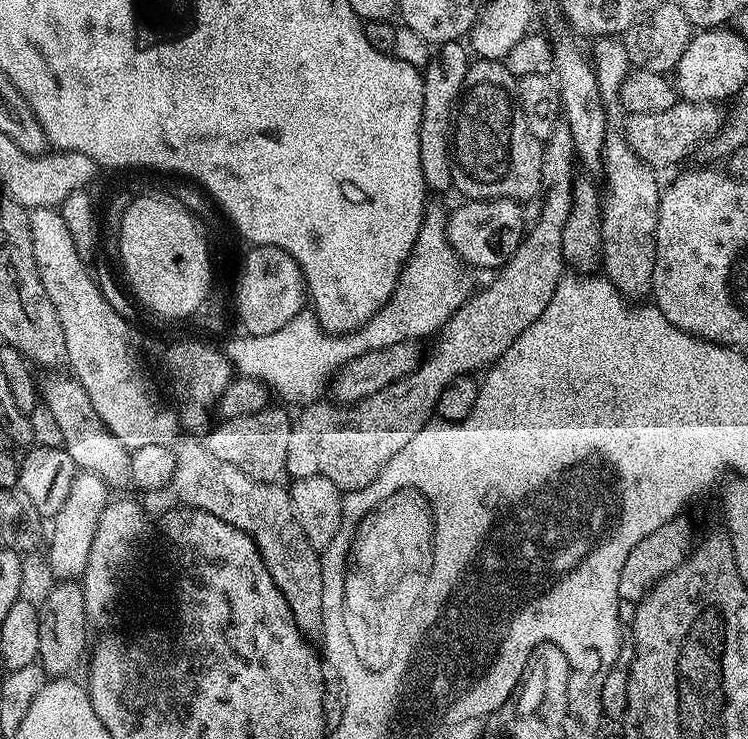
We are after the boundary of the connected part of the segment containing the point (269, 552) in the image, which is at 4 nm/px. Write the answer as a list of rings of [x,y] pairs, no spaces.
[[[181,439],[174,448],[176,465],[170,488],[176,491],[180,499],[177,501],[190,508],[206,510],[206,514],[214,514],[214,518],[222,518],[222,522],[247,534],[262,554],[262,562],[270,572],[274,586],[282,592],[300,631],[308,638],[319,637],[324,630],[322,556],[310,546],[306,534],[302,534],[302,526],[298,526],[289,489],[280,488],[279,483],[260,484],[246,478],[242,470],[214,458],[199,439],[188,439],[192,440]]]

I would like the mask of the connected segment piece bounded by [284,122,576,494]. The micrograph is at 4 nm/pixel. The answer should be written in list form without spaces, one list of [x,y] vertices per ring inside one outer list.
[[[561,122],[556,125],[554,134],[550,134],[550,138],[543,141],[544,153],[542,154],[542,182],[540,183],[540,213],[536,220],[531,221],[530,227],[524,233],[524,239],[519,246],[514,250],[512,257],[504,263],[504,267],[499,269],[497,278],[493,284],[485,286],[481,292],[476,292],[472,297],[465,299],[463,303],[459,305],[443,321],[442,327],[444,329],[440,332],[440,337],[432,344],[432,349],[427,349],[426,355],[421,359],[419,368],[415,368],[409,376],[403,376],[402,379],[396,380],[390,386],[386,386],[382,390],[378,390],[378,394],[370,394],[365,400],[358,400],[355,404],[347,406],[341,406],[336,402],[313,402],[303,409],[304,412],[299,417],[298,415],[293,419],[292,429],[290,430],[290,446],[286,450],[286,466],[284,467],[285,473],[292,480],[298,478],[314,478],[315,476],[321,476],[322,478],[330,478],[330,482],[334,482],[334,486],[340,488],[341,493],[347,494],[358,490],[362,486],[370,486],[370,482],[374,482],[374,478],[378,478],[378,474],[382,474],[382,470],[386,466],[386,462],[390,462],[390,458],[394,458],[394,454],[398,454],[398,450],[402,450],[402,446],[406,446],[410,442],[410,438],[414,438],[414,434],[418,434],[418,430],[422,430],[433,419],[436,411],[436,403],[438,398],[442,394],[442,390],[446,390],[446,386],[450,386],[450,382],[454,382],[454,378],[459,376],[466,376],[475,373],[475,368],[481,368],[481,370],[487,369],[489,366],[496,363],[500,359],[502,354],[506,354],[506,350],[523,334],[526,330],[526,326],[530,326],[536,321],[536,319],[542,314],[542,310],[546,310],[546,306],[550,306],[550,298],[554,298],[554,290],[558,286],[560,277],[565,275],[566,265],[564,262],[564,247],[562,246],[562,230],[566,230],[566,218],[570,218],[570,210],[572,209],[572,185],[574,183],[574,175],[572,176],[572,164],[574,168],[574,157],[576,154],[576,147],[574,146],[574,138],[570,134],[567,124]]]

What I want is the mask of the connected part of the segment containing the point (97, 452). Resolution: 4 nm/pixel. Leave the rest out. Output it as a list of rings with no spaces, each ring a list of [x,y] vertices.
[[[48,374],[38,388],[38,396],[43,407],[54,414],[58,421],[58,427],[62,430],[62,447],[70,454],[70,458],[76,463],[81,472],[98,474],[102,482],[106,482],[109,489],[129,487],[130,484],[130,449],[125,444],[118,442],[114,434],[98,418],[98,410],[94,410],[94,402],[90,402],[90,394],[74,378],[59,380],[59,375]]]

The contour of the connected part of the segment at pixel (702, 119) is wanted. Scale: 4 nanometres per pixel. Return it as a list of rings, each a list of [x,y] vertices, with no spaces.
[[[680,100],[670,106],[670,110],[634,112],[627,117],[628,121],[625,122],[624,128],[622,127],[622,134],[630,150],[634,150],[634,154],[638,154],[642,162],[649,164],[653,170],[661,170],[660,168],[668,168],[671,164],[686,159],[703,140],[721,135],[726,116],[722,108],[720,112],[720,108],[719,103],[691,104],[689,100]]]

